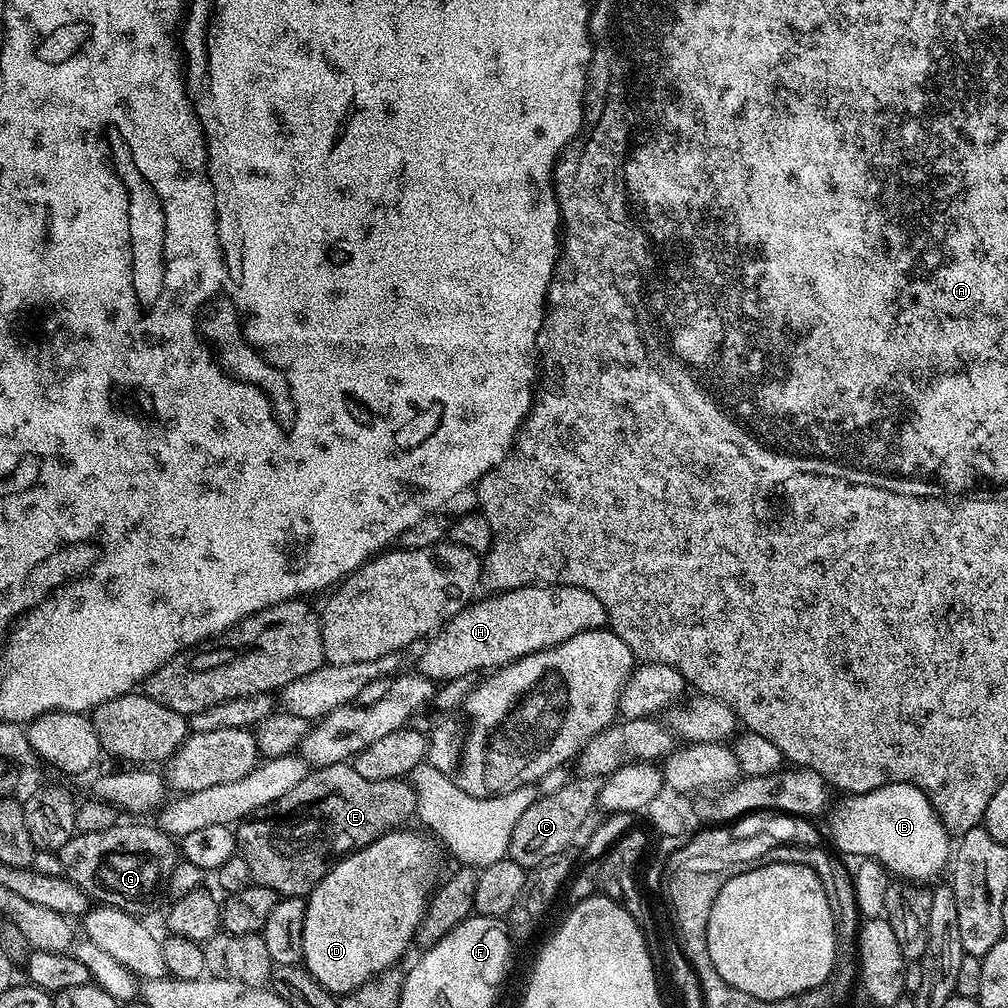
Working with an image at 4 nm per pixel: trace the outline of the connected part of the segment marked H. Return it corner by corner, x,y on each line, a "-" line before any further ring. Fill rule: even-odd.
528,584
525,588
485,595
485,600
473,599
427,641
418,665
420,675
433,682
463,676
472,678
475,672
484,674
505,668
526,654
553,648
578,634
608,624
606,606
602,606
598,598
560,600
560,592
559,584

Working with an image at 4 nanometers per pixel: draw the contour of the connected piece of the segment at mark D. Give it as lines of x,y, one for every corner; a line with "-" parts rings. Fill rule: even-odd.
408,831
387,832
364,848
356,849
351,856
336,861
307,897
302,964
328,992
343,994
354,991
362,986
362,982
400,962
404,951
413,947
416,931
424,917
426,901
438,884
436,875
440,872
441,849
435,839
423,840
418,833

